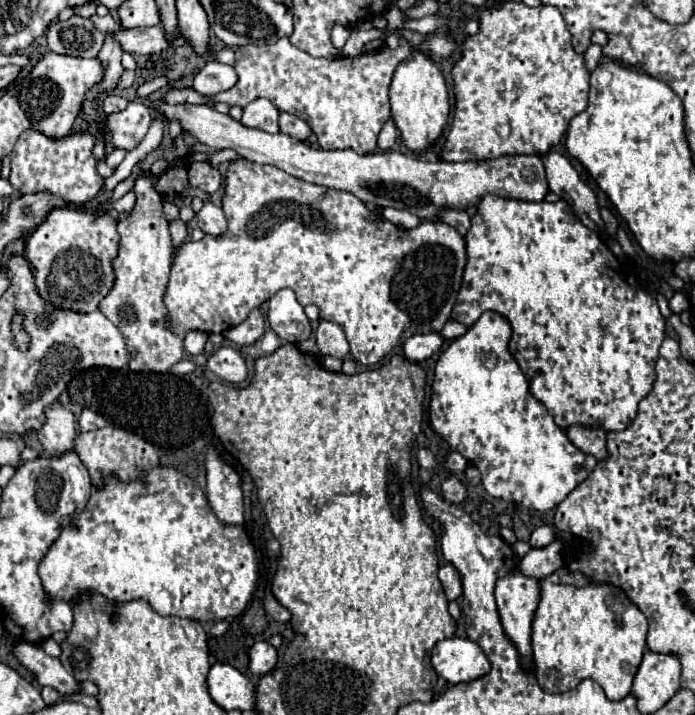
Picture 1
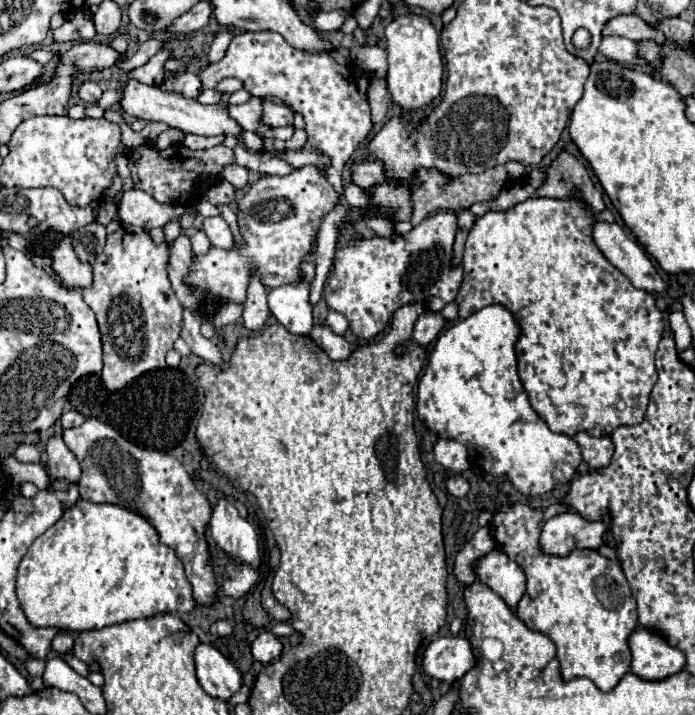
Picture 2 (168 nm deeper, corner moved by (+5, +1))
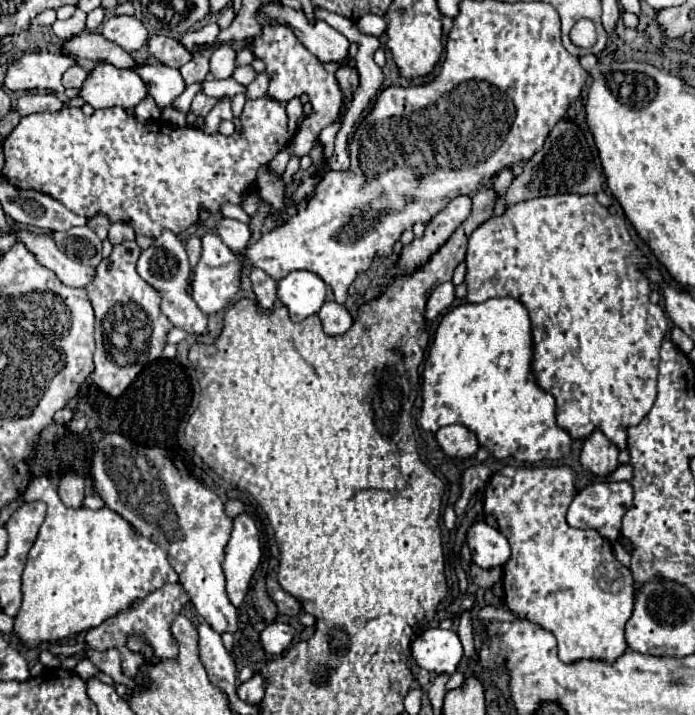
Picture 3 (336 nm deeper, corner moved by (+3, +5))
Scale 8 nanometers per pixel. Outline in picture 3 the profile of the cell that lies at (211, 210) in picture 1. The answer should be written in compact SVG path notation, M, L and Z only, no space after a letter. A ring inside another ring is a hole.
M223 218L217 224L217 234L235 252L243 250L249 244L251 236L253 236L249 224L239 222L239 220L231 220L231 218Z

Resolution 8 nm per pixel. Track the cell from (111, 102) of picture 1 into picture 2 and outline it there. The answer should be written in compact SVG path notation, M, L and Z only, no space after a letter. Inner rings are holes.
M85 82L85 84L81 84L81 88L79 88L79 98L81 98L83 102L87 102L87 104L97 104L99 98L101 98L101 94L103 94L103 90L101 90L99 84L95 84L95 82Z

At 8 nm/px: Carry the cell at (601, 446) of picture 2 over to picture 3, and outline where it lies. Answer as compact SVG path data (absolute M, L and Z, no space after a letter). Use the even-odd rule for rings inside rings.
M593 432L581 450L581 466L595 476L611 476L613 470L619 466L619 450L601 434Z

